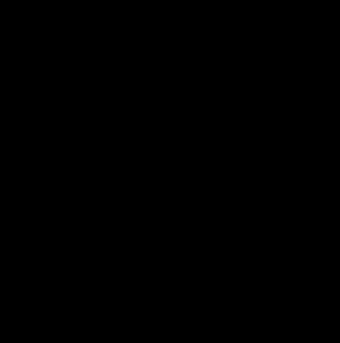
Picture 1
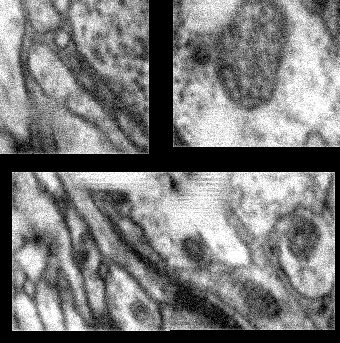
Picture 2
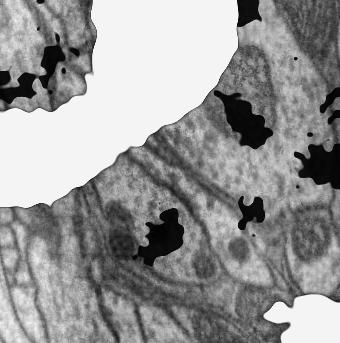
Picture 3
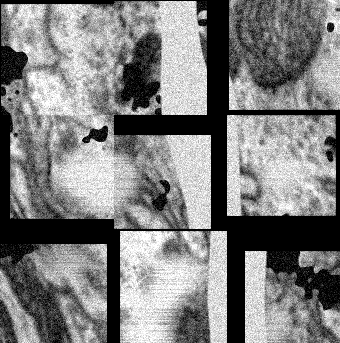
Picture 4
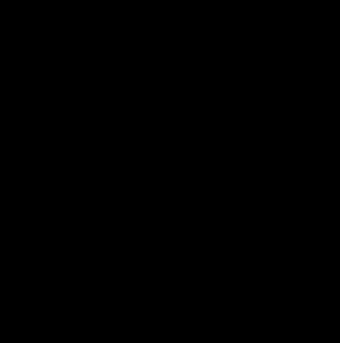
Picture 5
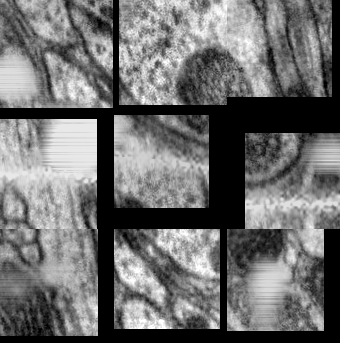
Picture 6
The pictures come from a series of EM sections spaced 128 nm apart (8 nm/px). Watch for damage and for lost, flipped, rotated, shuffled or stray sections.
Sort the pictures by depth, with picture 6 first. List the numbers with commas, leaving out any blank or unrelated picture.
6, 3, 2, 4

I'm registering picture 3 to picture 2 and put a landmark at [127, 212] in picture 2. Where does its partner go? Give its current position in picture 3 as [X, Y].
[115, 224]

